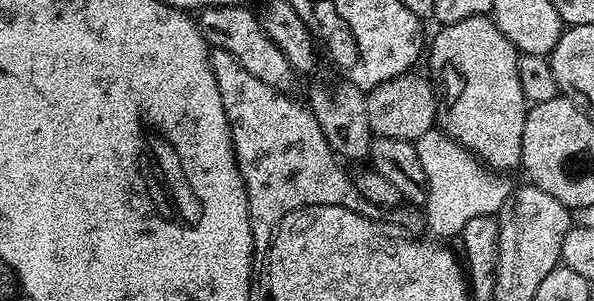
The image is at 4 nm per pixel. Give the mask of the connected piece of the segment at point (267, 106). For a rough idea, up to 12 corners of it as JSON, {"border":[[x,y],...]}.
{"border":[[210,51],[256,255],[307,206],[380,210],[290,93]]}

